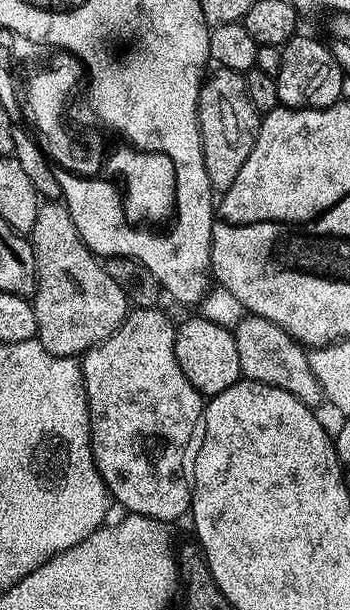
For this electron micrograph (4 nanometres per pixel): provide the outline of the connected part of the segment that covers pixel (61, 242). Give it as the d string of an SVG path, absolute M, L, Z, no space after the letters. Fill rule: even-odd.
M59 200L41 204L30 240L36 256L36 337L54 355L79 358L124 322L130 312L129 299L78 235L67 205Z

